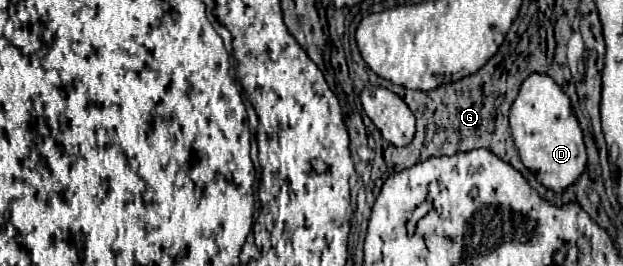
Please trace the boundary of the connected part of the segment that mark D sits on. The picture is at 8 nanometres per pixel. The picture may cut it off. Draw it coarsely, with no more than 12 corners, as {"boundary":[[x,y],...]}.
{"boundary":[[530,74],[510,110],[520,160],[550,190],[584,172],[568,94]]}

